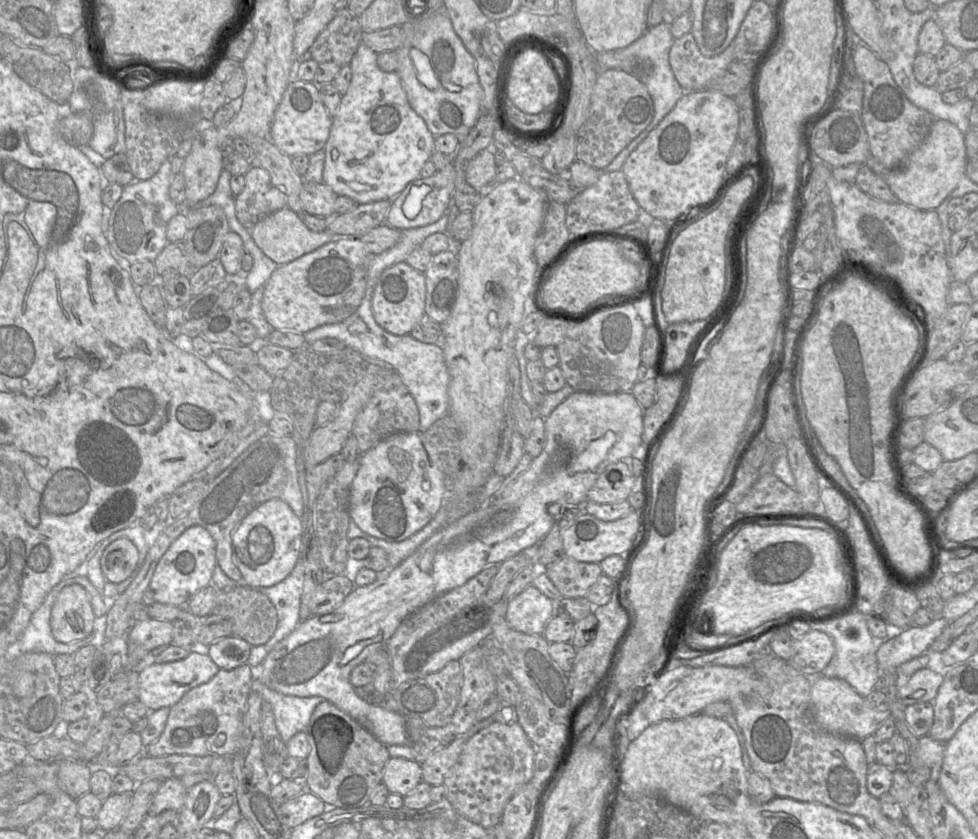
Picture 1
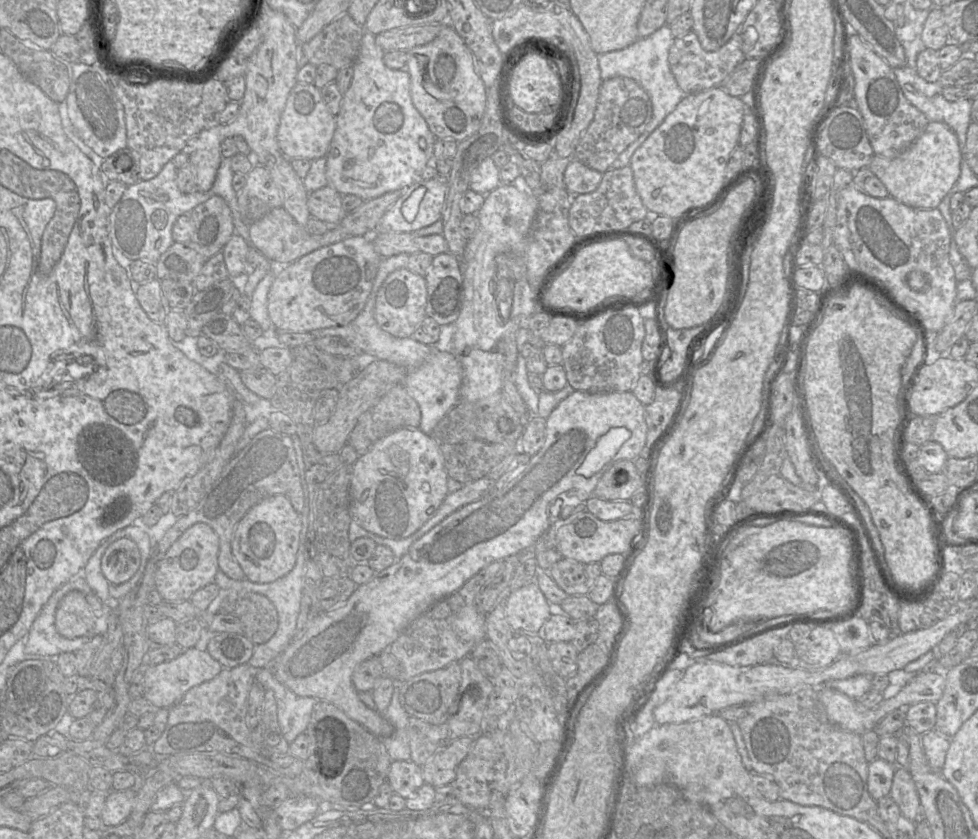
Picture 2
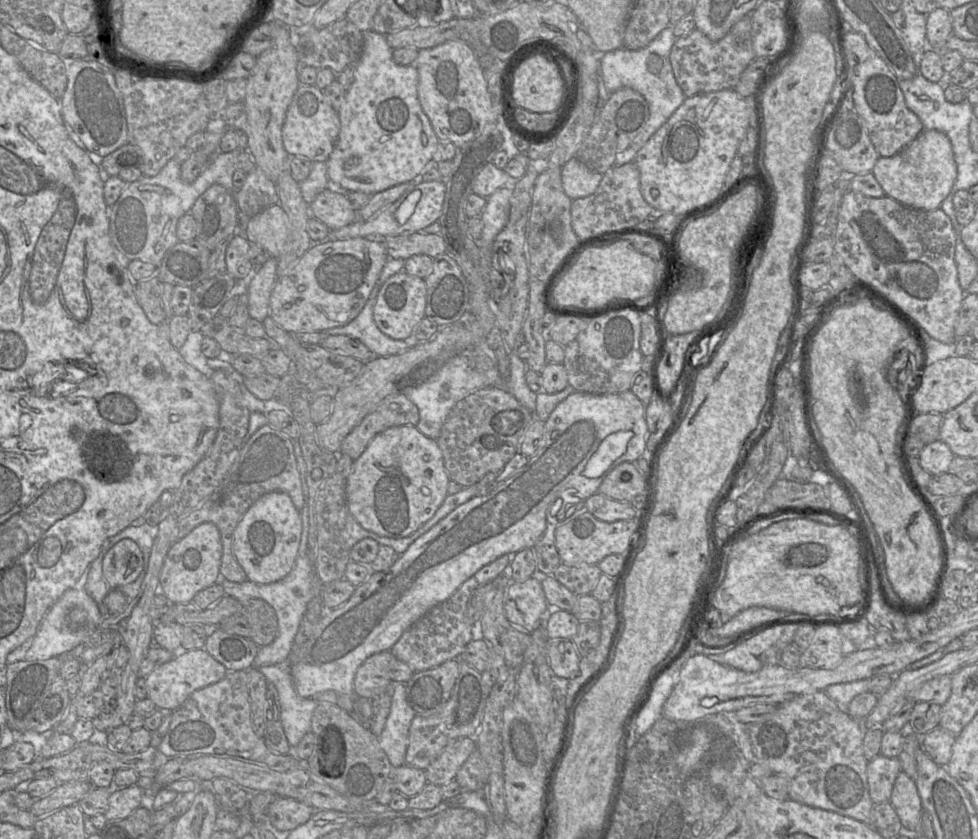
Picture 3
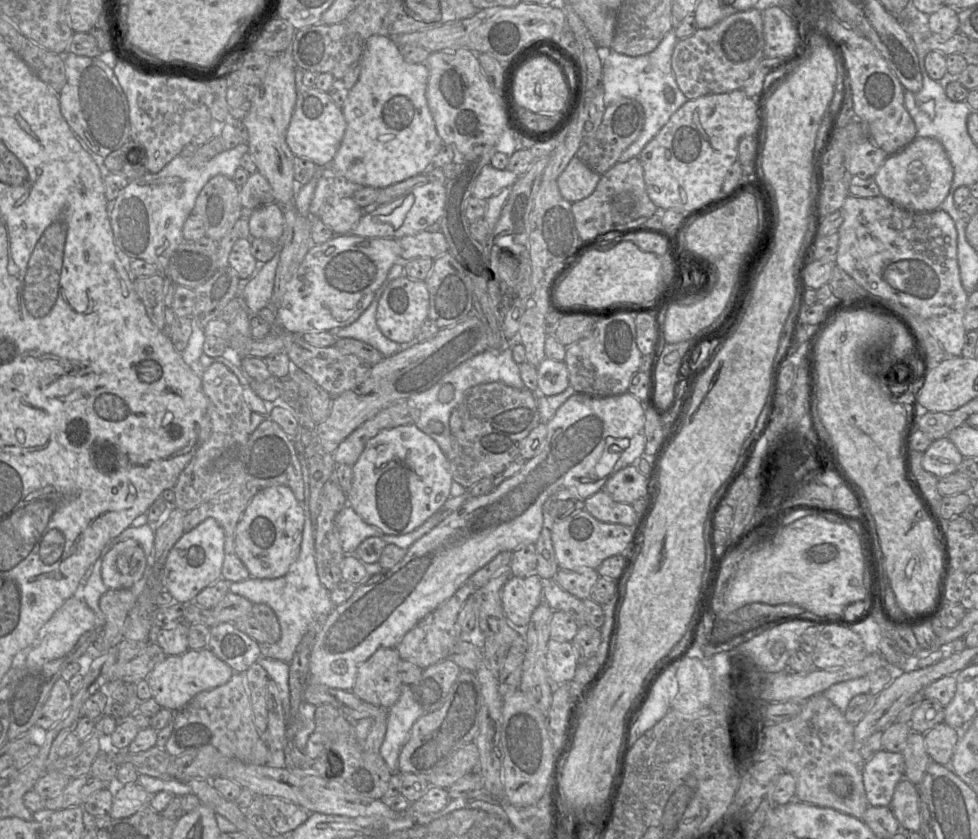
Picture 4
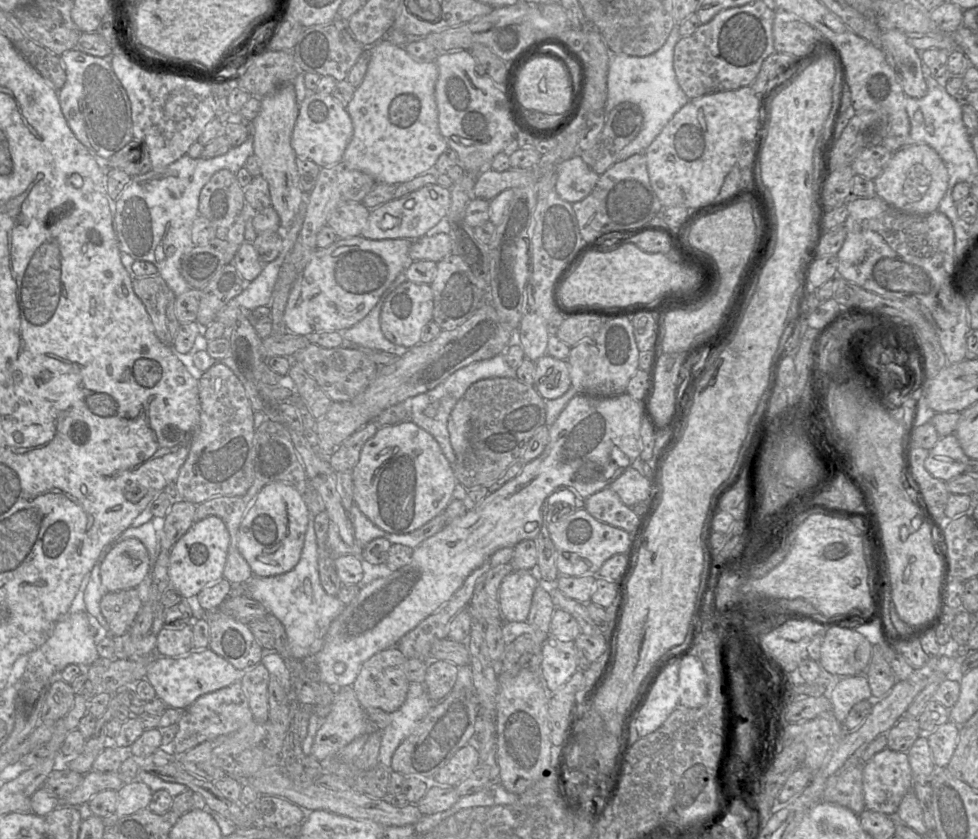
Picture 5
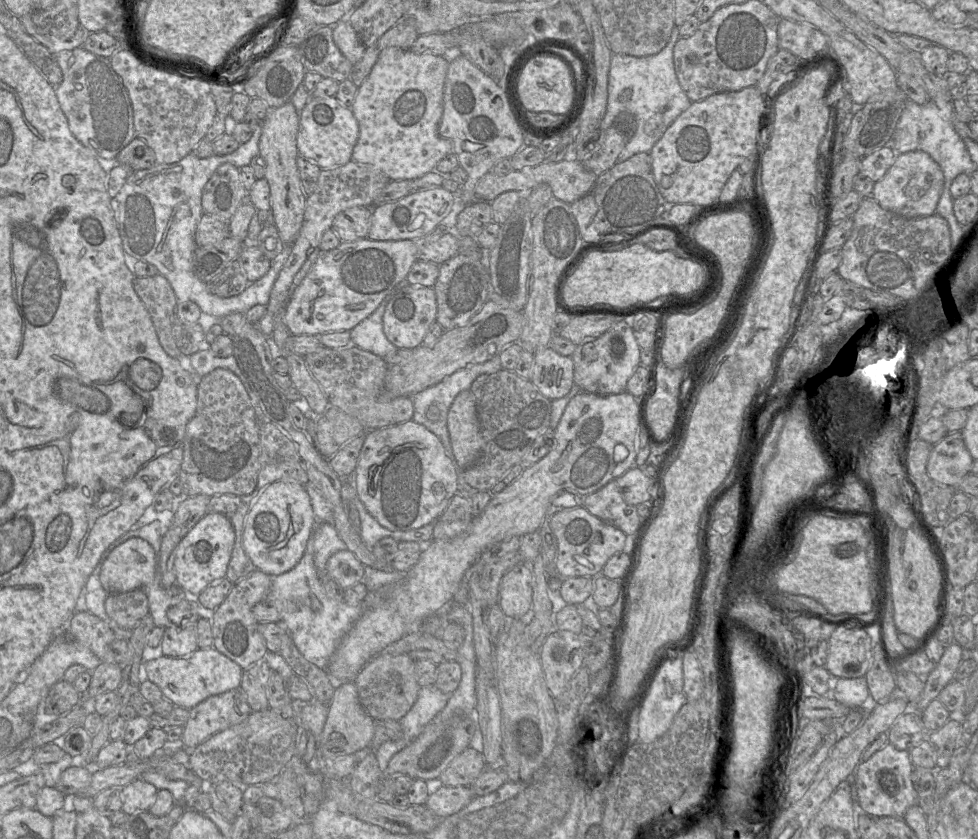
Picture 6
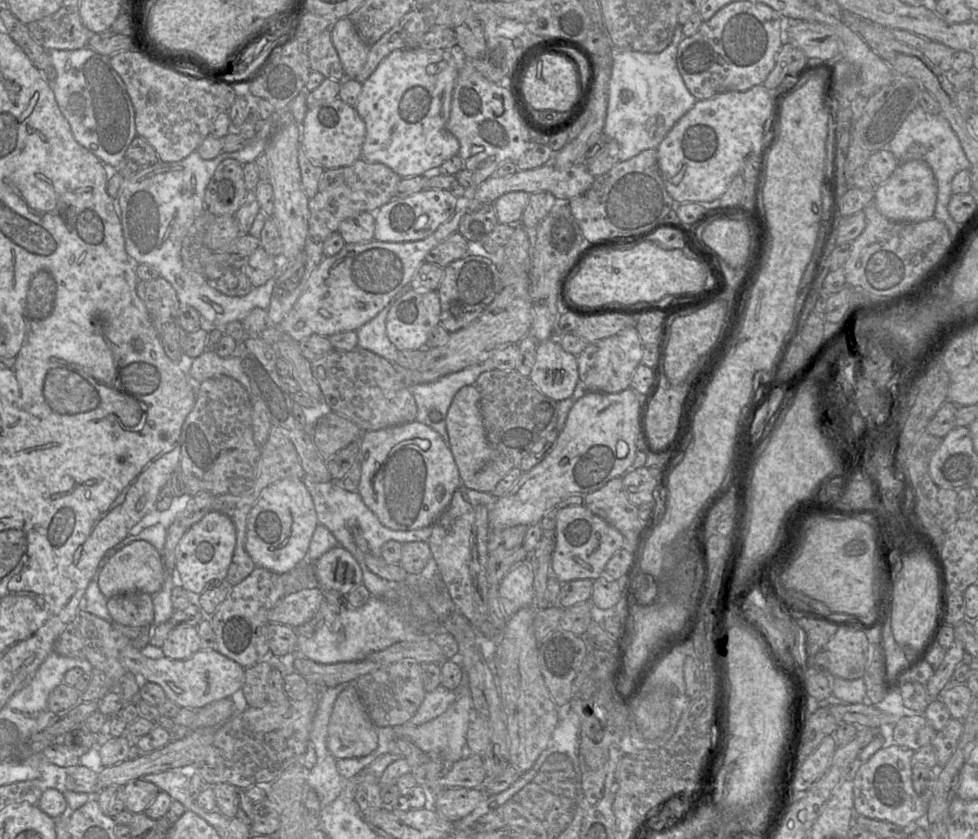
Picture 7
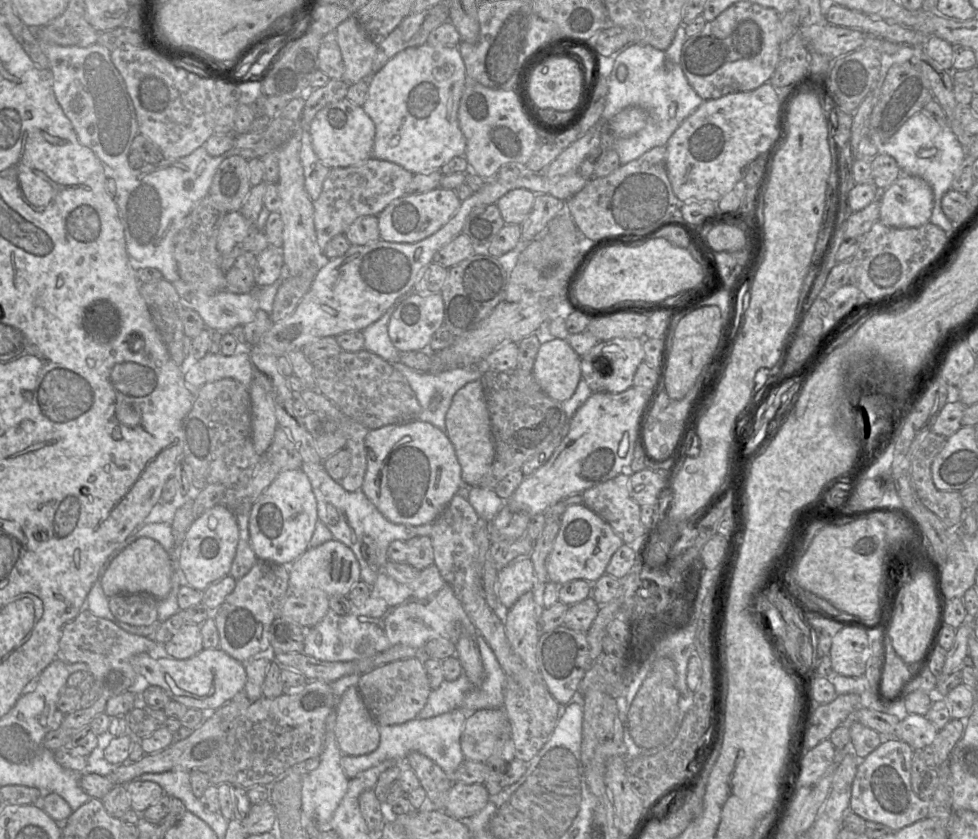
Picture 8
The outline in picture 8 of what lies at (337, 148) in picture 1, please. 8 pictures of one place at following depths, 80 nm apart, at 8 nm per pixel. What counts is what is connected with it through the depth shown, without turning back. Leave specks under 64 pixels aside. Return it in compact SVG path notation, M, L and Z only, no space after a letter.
M423 44L407 48L366 79L369 84L367 99L362 106L376 128L372 157L396 163L413 174L430 173L466 151L466 139L458 121L458 108L468 82L465 64L458 46Z

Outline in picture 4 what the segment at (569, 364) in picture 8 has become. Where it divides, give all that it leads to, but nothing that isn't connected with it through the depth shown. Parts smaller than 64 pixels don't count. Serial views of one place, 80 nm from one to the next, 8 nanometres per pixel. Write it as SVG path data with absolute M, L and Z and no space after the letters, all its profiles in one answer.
M547 357L537 367L537 379L538 393L544 396L560 394L570 385L565 362Z

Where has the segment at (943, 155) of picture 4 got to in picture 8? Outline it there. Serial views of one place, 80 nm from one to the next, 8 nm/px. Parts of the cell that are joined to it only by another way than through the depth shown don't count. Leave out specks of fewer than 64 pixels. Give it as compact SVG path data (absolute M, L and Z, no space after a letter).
M901 172L876 200L880 203L879 221L888 227L918 228L930 222L934 195L920 177Z

